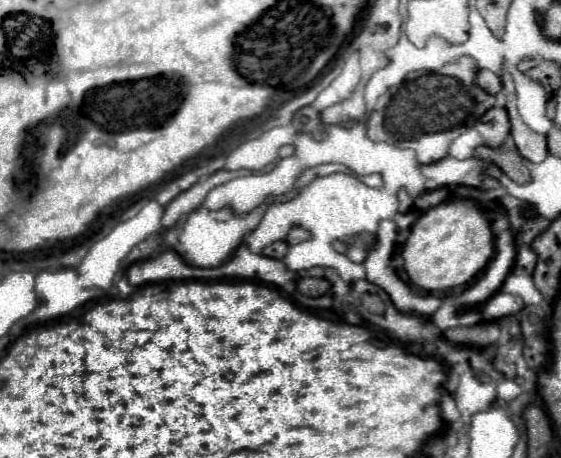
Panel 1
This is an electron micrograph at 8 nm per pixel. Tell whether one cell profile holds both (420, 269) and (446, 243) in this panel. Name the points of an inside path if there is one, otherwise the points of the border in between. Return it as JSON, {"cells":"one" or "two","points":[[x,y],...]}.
{"cells":"one","points":[[429,254]]}

